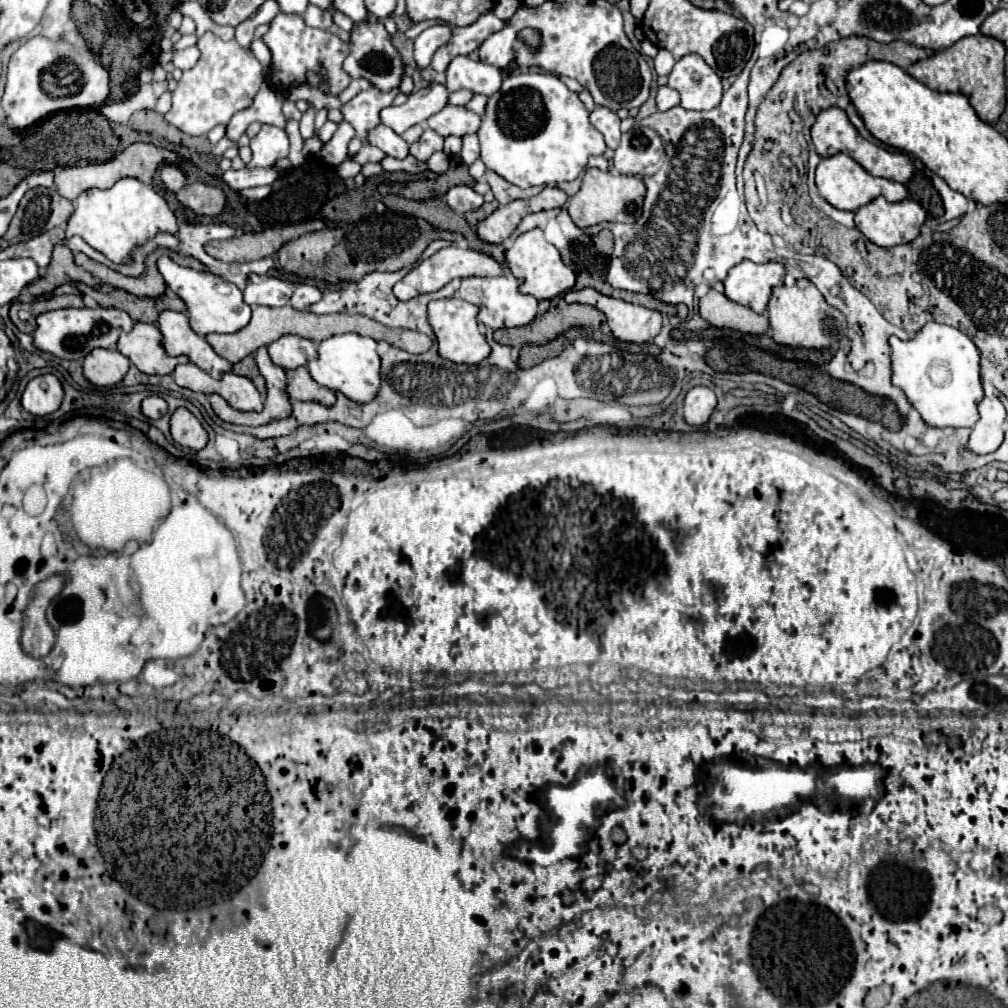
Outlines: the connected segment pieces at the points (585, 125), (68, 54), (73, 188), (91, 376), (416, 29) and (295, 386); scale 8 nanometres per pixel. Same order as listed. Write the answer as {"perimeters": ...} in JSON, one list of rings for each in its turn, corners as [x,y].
{"perimeters":[[[[511,73],[503,79],[503,85],[487,101],[487,109],[477,131],[481,141],[481,161],[487,169],[499,173],[509,183],[527,189],[533,185],[553,187],[561,181],[573,181],[587,167],[591,155],[605,153],[607,145],[603,135],[589,123],[589,111],[579,101],[577,93],[569,91],[567,85],[553,73]]],[[[33,37],[11,55],[3,109],[15,129],[25,129],[55,111],[101,105],[107,95],[109,73],[89,49],[75,49],[69,43],[47,37]]],[[[133,143],[129,145],[125,151],[121,151],[117,157],[105,161],[105,163],[91,163],[85,166],[67,166],[57,167],[54,172],[54,183],[59,189],[59,193],[65,199],[75,199],[79,197],[83,191],[97,187],[97,189],[109,189],[111,185],[115,185],[121,177],[135,177],[143,183],[151,183],[151,177],[157,173],[159,165],[165,163],[165,159],[169,159],[169,163],[181,163],[181,157],[169,149],[161,149],[157,145],[151,143]]],[[[93,349],[85,357],[83,373],[85,377],[101,387],[119,383],[129,369],[129,359],[117,349]]],[[[427,20],[420,23],[417,23],[411,29],[408,29],[404,32],[404,36],[407,39],[414,40],[422,31],[427,29],[430,26],[436,25],[436,24],[446,24],[445,22],[441,20]]],[[[297,367],[297,369],[289,369],[287,371],[287,393],[291,399],[297,401],[305,401],[305,399],[313,399],[319,403],[333,403],[335,393],[327,387],[321,387],[311,375],[309,371],[305,371],[305,367]]]]}

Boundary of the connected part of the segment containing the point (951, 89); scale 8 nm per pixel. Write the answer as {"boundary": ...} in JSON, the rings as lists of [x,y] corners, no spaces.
{"boundary":[[[981,33],[973,37],[963,37],[951,47],[937,51],[935,55],[913,63],[907,73],[925,83],[933,91],[941,93],[961,93],[969,99],[977,115],[993,123],[999,119],[999,115],[1005,109],[1005,75],[1003,75],[1003,59],[1005,59],[1005,47],[1001,41],[993,37],[985,37]]]}

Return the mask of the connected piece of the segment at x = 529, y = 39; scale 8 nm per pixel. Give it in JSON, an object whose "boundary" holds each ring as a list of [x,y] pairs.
{"boundary":[[[523,29],[523,31],[519,31],[519,35],[517,35],[523,43],[527,43],[529,47],[531,47],[531,51],[537,51],[537,47],[541,45],[541,33],[537,31],[537,29]]]}

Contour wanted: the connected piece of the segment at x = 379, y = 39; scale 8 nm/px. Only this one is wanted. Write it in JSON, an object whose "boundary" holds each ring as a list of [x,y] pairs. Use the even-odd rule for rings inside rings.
{"boundary":[[[371,19],[371,21],[353,23],[353,29],[349,31],[347,45],[349,45],[349,55],[343,61],[343,71],[349,73],[351,79],[363,77],[363,79],[371,81],[379,91],[385,91],[385,93],[399,87],[401,77],[405,73],[405,63],[401,59],[397,47],[391,41],[391,35],[385,31],[383,21]]]}

